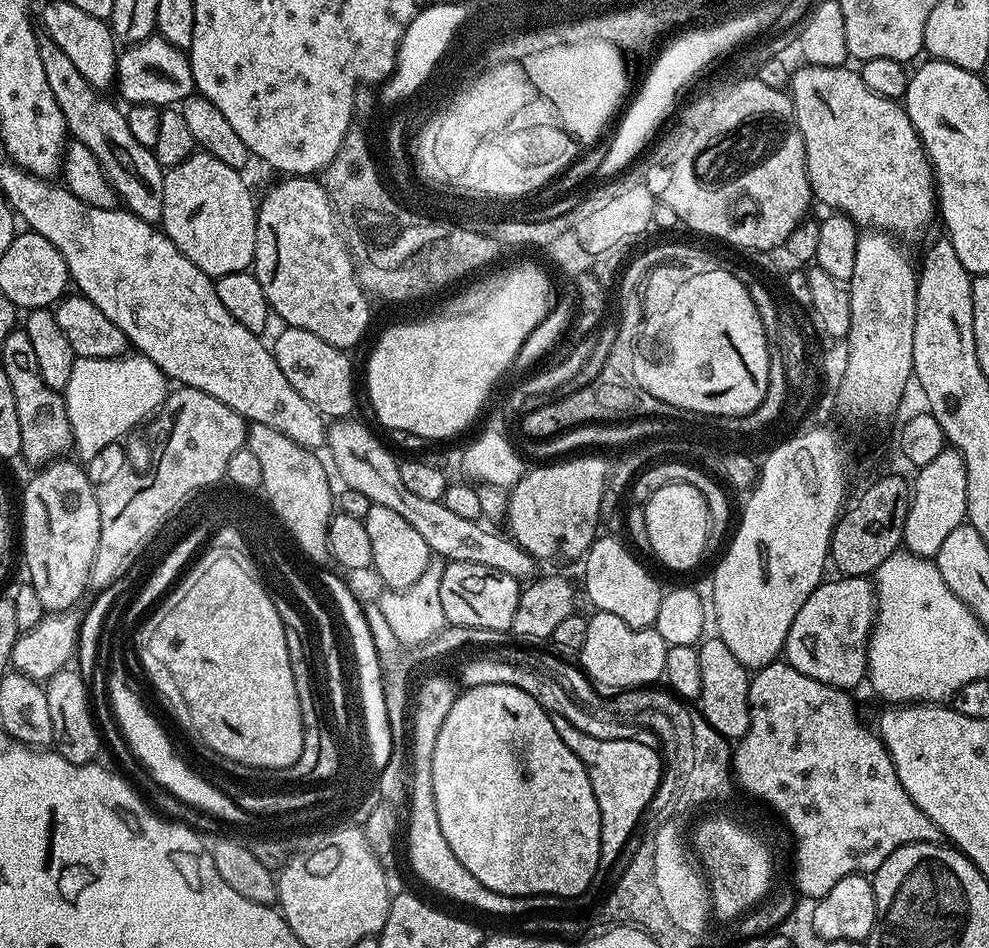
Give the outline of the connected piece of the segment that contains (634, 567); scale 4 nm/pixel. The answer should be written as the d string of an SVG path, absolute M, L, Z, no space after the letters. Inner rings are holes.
M603 536L593 540L582 557L583 595L584 592L588 595L589 602L593 604L591 607L595 611L615 614L622 618L622 622L626 622L626 626L653 627L658 618L662 587L660 588L659 582L644 569L643 562L635 556L637 553L627 543L624 545L622 541L615 540L612 536Z

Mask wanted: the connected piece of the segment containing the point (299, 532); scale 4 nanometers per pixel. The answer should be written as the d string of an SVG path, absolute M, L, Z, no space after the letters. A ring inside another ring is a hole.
M249 423L246 447L250 454L257 456L258 463L262 465L263 495L287 529L287 535L294 541L295 547L300 547L312 560L329 559L328 523L334 515L334 492L332 496L332 484L328 481L329 469L326 464L324 469L323 462L316 457L319 455L313 449L303 448L298 442L294 442L294 438L286 438L286 434L279 433L268 425Z

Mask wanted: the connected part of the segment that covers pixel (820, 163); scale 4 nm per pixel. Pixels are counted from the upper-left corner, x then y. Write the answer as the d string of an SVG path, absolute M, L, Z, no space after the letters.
M804 64L790 76L790 99L806 146L808 181L813 197L828 210L843 212L864 230L886 232L897 238L924 232L938 216L938 197L928 151L914 130L903 103L882 98L862 82L859 71L845 66Z

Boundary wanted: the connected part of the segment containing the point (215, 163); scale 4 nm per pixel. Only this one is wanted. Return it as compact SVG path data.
M203 150L193 152L190 158L186 158L186 162L167 169L164 174L164 185L162 186L162 214L158 221L159 227L170 238L170 242L174 242L174 246L178 246L178 250L182 250L182 254L186 254L186 258L190 258L190 262L194 262L194 266L198 266L198 270L202 270L206 275L213 278L225 276L226 274L246 272L249 271L252 266L254 242L256 241L256 209L258 207L258 200L255 195L252 197L252 192L248 189L247 182L240 176L243 176L241 169L226 166L226 162L221 162L219 158L214 158L209 152Z

